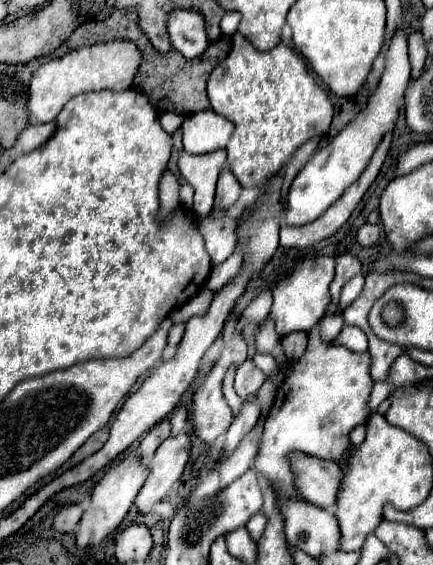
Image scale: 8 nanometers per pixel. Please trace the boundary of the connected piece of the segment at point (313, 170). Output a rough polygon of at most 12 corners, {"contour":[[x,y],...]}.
{"contour":[[398,29],[368,107],[290,185],[286,225],[318,219],[394,129],[410,81]]}

